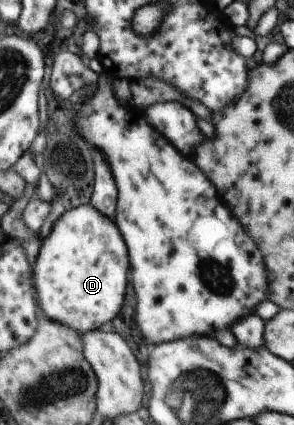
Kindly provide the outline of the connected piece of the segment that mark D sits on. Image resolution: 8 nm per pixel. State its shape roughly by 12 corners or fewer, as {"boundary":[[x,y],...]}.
{"boundary":[[90,204],[65,210],[34,263],[40,317],[112,321],[128,251]]}

